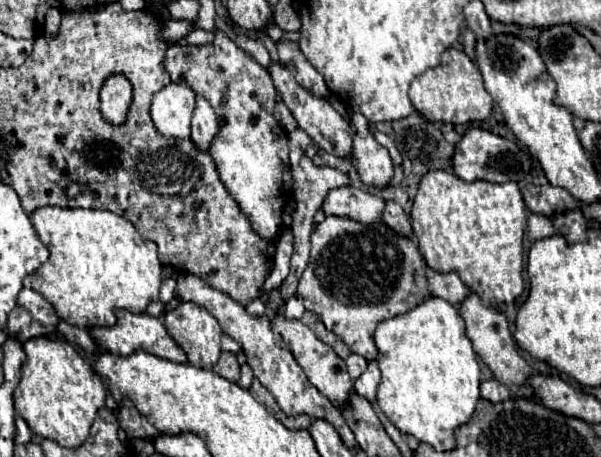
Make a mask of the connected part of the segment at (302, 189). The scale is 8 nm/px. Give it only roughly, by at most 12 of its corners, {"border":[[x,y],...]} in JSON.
{"border":[[289,133],[295,251],[281,293],[295,295],[309,259],[313,217],[333,187],[351,179],[315,167],[305,155],[311,137]]}

